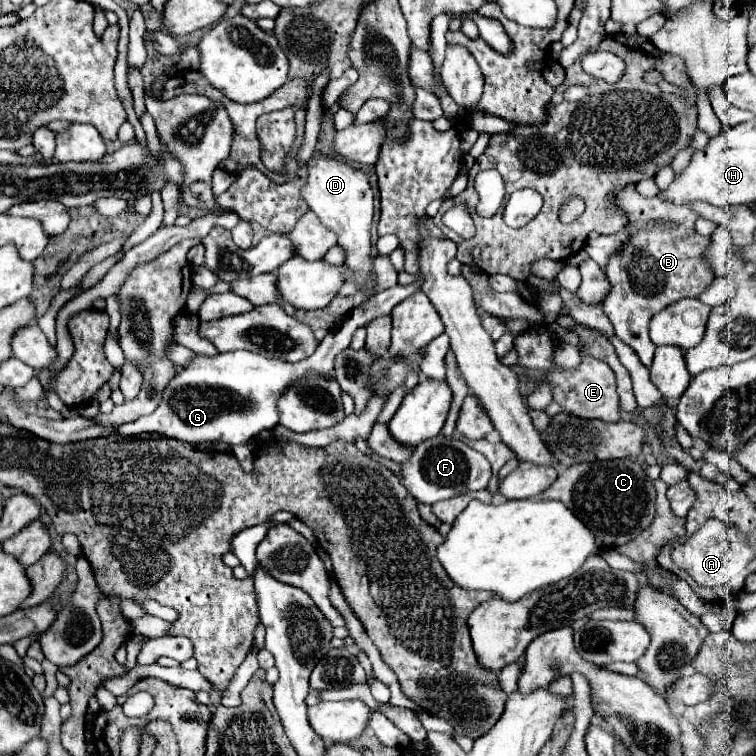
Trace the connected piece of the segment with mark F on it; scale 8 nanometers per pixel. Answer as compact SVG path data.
M444 435L420 443L410 455L410 459L404 461L400 467L402 467L402 485L418 503L428 503L428 505L442 499L450 499L454 495L462 495L466 491L486 489L492 477L490 463L484 455L470 449L460 439Z

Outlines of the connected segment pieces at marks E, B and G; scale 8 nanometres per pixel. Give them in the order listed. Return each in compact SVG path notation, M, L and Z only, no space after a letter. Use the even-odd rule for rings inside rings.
M584 357L580 367L576 367L574 371L554 371L554 375L546 375L546 381L554 383L554 401L560 403L566 413L582 419L600 419L606 423L614 423L620 419L614 371L610 371L606 363Z
M626 185L622 189L616 191L616 197L612 201L614 207L622 209L624 215L628 217L628 229L630 229L630 237L624 245L622 251L616 251L610 257L610 265L608 265L608 277L612 283L612 291L606 299L606 315L610 317L614 329L616 329L616 337L620 341L624 341L628 347L632 347L636 351L636 355L640 357L644 367L650 367L652 363L652 355L656 345L650 343L648 337L648 321L652 319L654 313L662 311L664 307L684 299L684 297L698 297L714 279L714 275L708 271L708 267L702 261L702 253L708 247L708 237L702 237L696 233L694 229L694 221L698 219L698 213L694 209L690 209L688 205L678 207L674 203L662 203L662 199L654 197L654 199L646 199L636 191L636 185ZM656 217L660 217L662 221L674 221L676 227L652 227L646 229L648 223L656 221Z
M418 275L416 281L410 283L410 285L394 285L390 289L384 289L384 291L376 293L374 299L370 299L370 303L364 303L362 307L352 309L348 319L340 327L336 327L332 333L328 333L316 351L314 351L314 354L308 359L300 361L300 363L286 363L286 361L280 361L280 359L266 359L262 355L252 355L252 351L218 353L218 355L212 355L212 357L210 355L194 355L186 367L176 369L176 375L168 381L168 385L166 385L166 389L162 393L162 401L160 401L158 409L150 417L142 417L142 419L137 419L134 422L125 423L119 427L116 435L109 437L116 439L117 435L131 436L142 433L162 433L166 437L176 437L176 439L182 439L182 441L190 441L194 445L212 443L212 441L222 441L222 443L228 443L228 445L236 445L236 443L250 441L260 431L274 429L278 425L276 399L278 399L278 395L282 395L286 385L294 383L296 379L300 379L306 373L310 373L310 375L328 375L328 373L332 373L332 369L334 369L333 360L338 352L349 347L352 333L358 327L366 327L376 317L390 315L392 307L396 307L400 301L404 301L412 293L420 291L422 283L424 283L424 277Z

